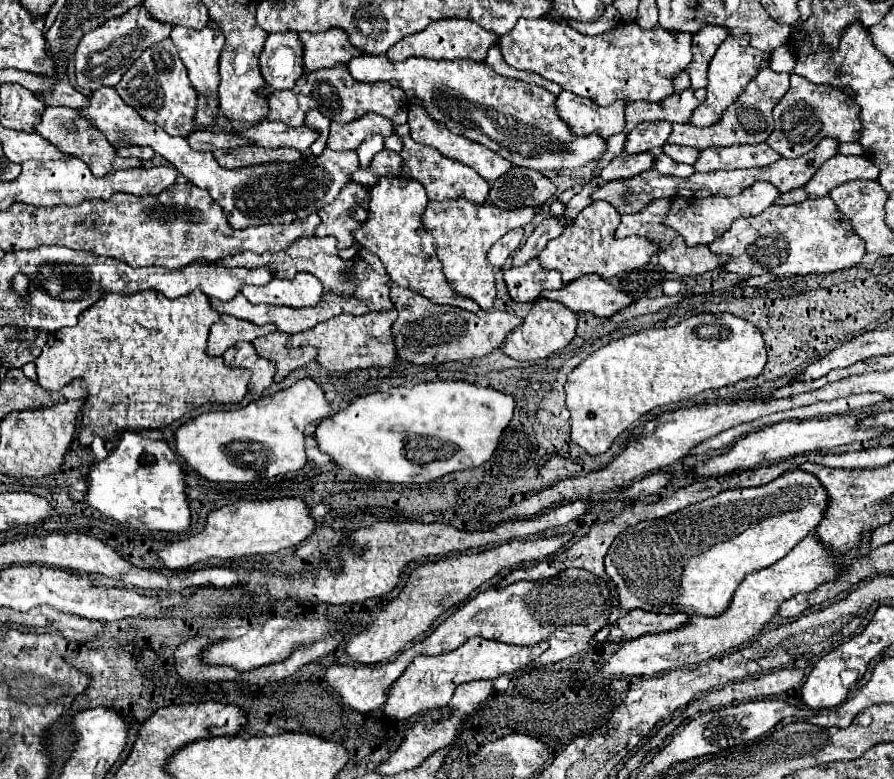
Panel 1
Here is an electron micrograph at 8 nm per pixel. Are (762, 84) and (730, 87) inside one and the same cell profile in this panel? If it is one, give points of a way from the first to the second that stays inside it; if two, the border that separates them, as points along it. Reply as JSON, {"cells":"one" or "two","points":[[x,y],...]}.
{"cells":"two","points":[[727,107],[730,107],[731,103],[735,102],[739,93],[742,93],[743,89],[755,78],[759,69],[766,66],[769,67]]}

